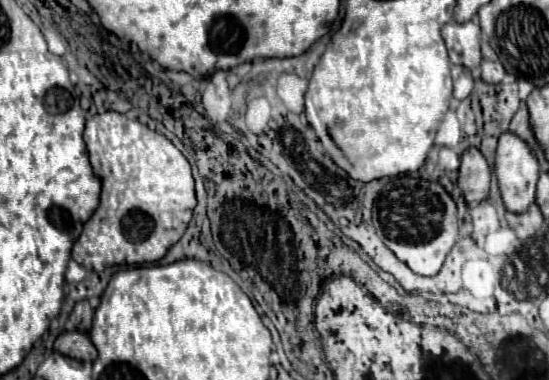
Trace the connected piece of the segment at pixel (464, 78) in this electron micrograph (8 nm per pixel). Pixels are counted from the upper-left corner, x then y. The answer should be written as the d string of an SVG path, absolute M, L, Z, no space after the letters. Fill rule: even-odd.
M451 66L451 76L453 76L453 96L457 100L467 98L473 90L471 72L465 66Z

